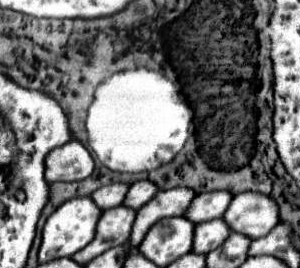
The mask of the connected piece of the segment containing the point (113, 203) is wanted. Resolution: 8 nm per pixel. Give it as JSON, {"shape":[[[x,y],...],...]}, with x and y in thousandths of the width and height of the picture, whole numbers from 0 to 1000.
{"shape":[[[417,683],[350,690],[350,698],[323,705],[323,713],[310,713],[303,743],[310,743],[310,757],[323,757],[323,772],[337,772],[343,787],[350,787],[350,780],[377,780],[377,772],[390,772],[390,765],[410,757],[423,705],[430,705],[430,690],[417,690]]]}

